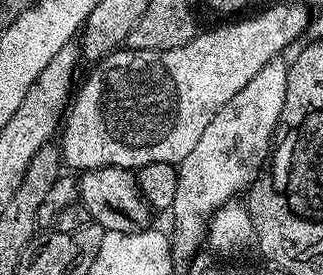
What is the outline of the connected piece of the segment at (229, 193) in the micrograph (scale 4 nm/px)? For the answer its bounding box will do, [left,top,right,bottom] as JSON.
[172,58,288,257]

